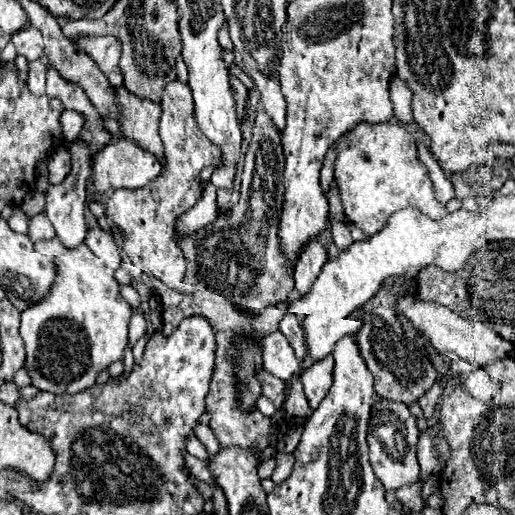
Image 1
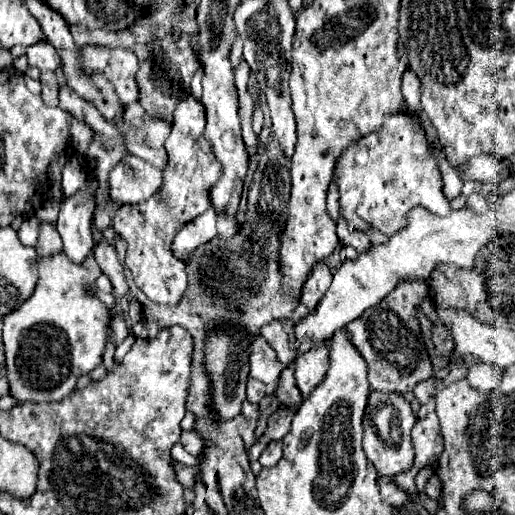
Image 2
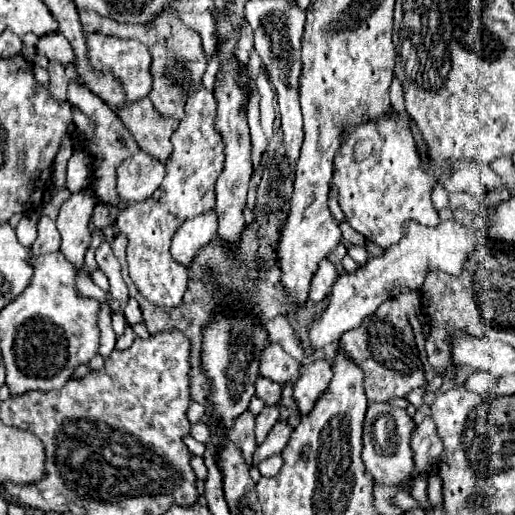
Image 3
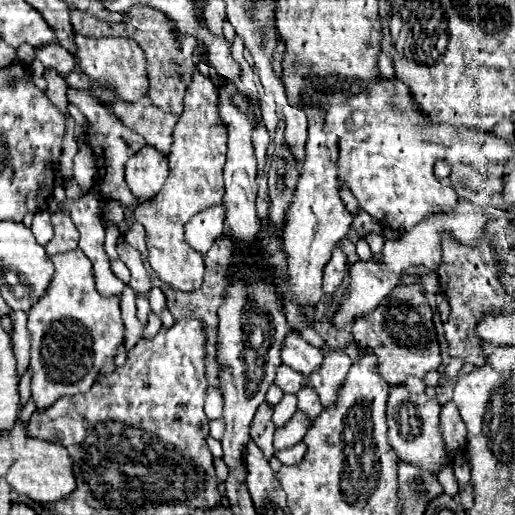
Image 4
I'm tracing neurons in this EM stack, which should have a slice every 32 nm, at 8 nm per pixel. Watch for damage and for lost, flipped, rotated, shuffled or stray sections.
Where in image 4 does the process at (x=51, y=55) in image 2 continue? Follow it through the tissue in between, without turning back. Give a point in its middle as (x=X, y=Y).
(x=56, y=58)

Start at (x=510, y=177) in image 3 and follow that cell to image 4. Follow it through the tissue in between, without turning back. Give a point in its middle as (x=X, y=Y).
(x=505, y=129)

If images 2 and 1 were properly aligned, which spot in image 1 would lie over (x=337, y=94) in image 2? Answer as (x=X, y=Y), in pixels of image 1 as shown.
(x=330, y=83)

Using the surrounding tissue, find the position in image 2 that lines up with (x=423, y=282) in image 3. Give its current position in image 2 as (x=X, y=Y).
(x=430, y=271)

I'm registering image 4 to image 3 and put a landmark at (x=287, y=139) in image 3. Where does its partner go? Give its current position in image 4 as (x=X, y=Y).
(x=290, y=123)

